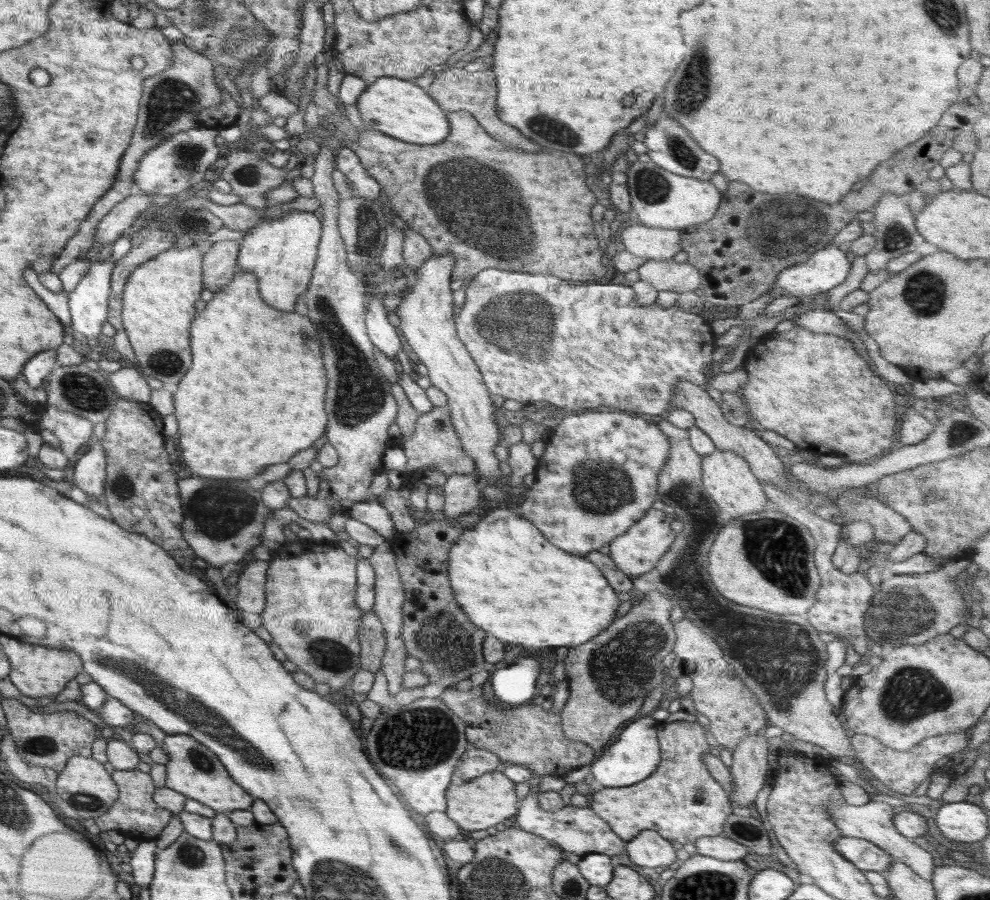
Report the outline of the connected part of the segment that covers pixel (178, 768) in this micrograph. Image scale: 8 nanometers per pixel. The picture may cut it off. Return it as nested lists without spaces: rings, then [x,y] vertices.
[[[152,722],[135,723],[129,727],[127,734],[145,733],[150,735],[156,741],[157,747],[166,752],[169,762],[165,765],[167,774],[165,786],[184,794],[188,799],[196,800],[216,812],[226,812],[233,810],[250,809],[254,798],[248,796],[239,784],[232,780],[232,777],[225,770],[225,767],[219,762],[216,754],[204,745],[198,743],[192,736],[174,734],[170,735],[163,732]]]

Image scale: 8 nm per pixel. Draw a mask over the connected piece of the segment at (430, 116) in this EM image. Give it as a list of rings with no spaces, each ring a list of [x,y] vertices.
[[[395,76],[377,78],[358,96],[355,102],[365,127],[383,132],[408,143],[431,145],[443,141],[450,132],[450,123],[440,105],[414,80]]]

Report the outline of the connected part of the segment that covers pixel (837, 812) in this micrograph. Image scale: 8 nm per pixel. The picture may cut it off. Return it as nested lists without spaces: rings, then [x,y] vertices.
[[[868,802],[864,806],[850,806],[850,804],[840,804],[840,806],[832,806],[829,808],[829,815],[832,822],[838,827],[841,836],[850,836],[868,840],[872,844],[884,849],[894,860],[903,862],[916,872],[917,876],[931,882],[932,874],[936,870],[934,866],[934,858],[932,854],[928,854],[926,850],[922,850],[912,840],[902,836],[894,826],[892,811],[894,807],[884,802]]]

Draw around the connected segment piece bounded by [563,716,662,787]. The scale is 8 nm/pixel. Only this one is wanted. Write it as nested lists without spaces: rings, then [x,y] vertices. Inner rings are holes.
[[[652,716],[641,717],[631,724],[628,724],[622,734],[618,736],[618,740],[590,765],[578,767],[572,772],[565,774],[563,779],[566,783],[577,783],[584,780],[589,774],[594,776],[596,782],[600,782],[604,787],[627,787],[632,786],[648,778],[650,774],[654,774],[658,765],[660,765],[660,746],[658,746],[658,738],[656,738],[656,721]]]

